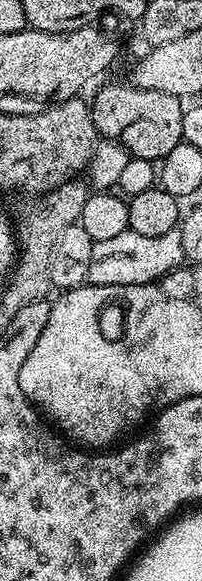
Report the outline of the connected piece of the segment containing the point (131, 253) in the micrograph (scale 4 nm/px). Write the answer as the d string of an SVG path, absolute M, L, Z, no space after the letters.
M128 228L112 239L94 242L86 280L91 285L139 285L140 283L157 281L166 273L171 273L174 269L179 268L183 261L184 247L180 243L180 231L178 228L167 231L164 235L136 235L136 231Z

